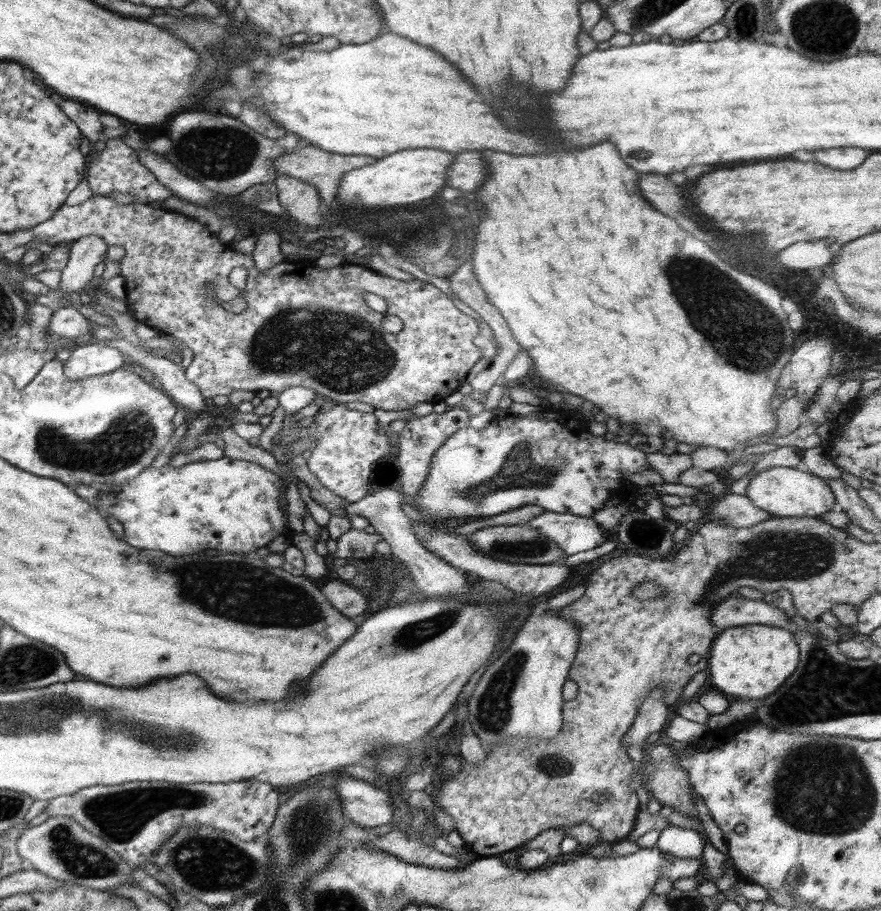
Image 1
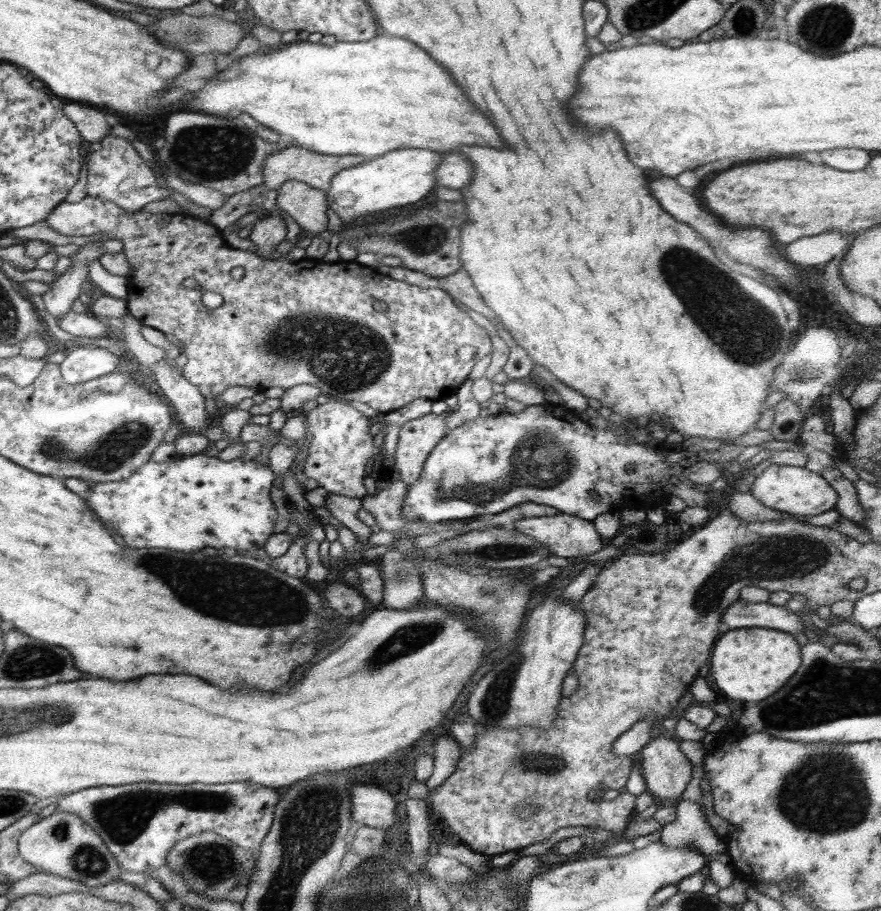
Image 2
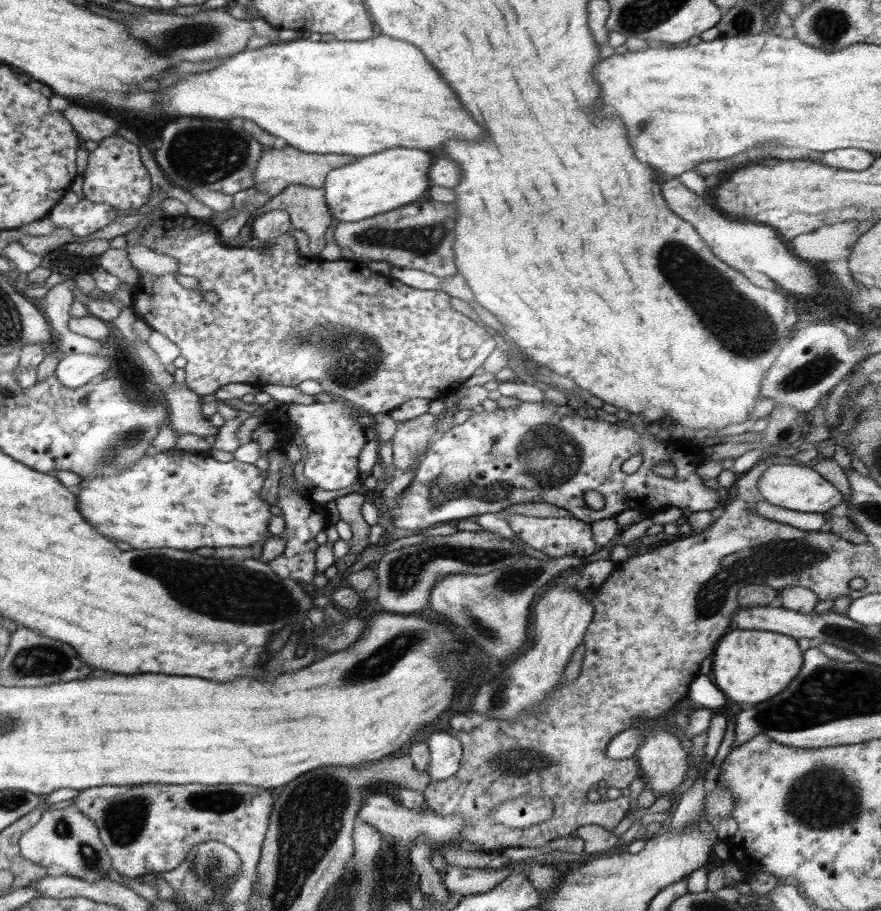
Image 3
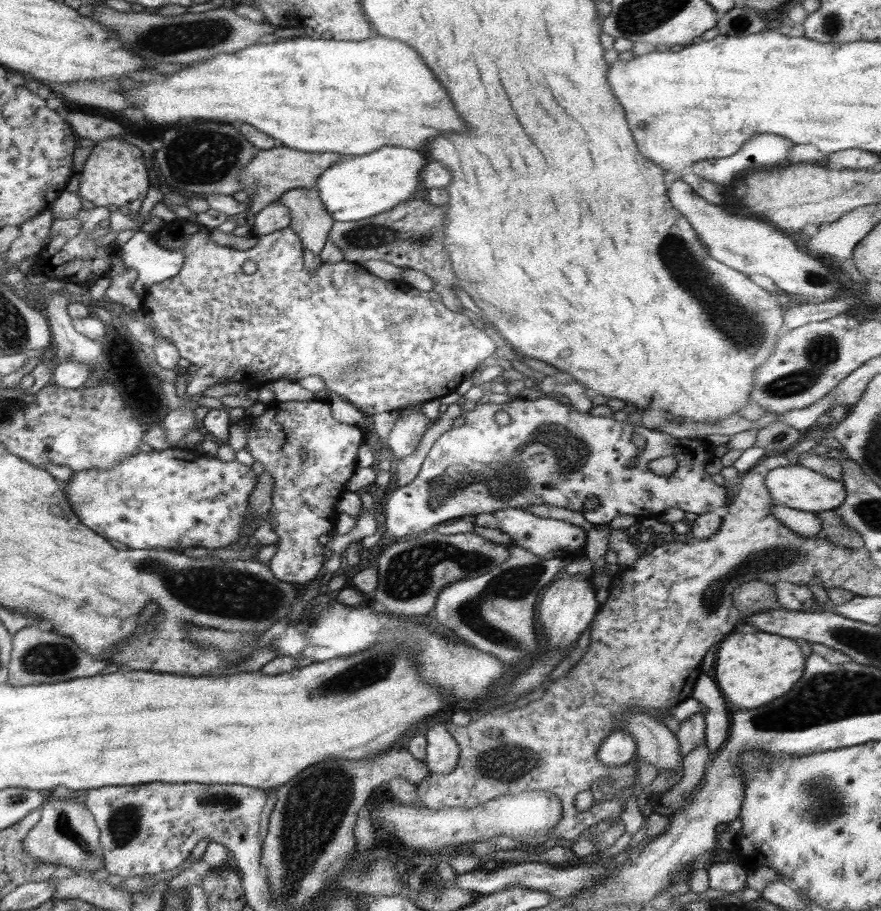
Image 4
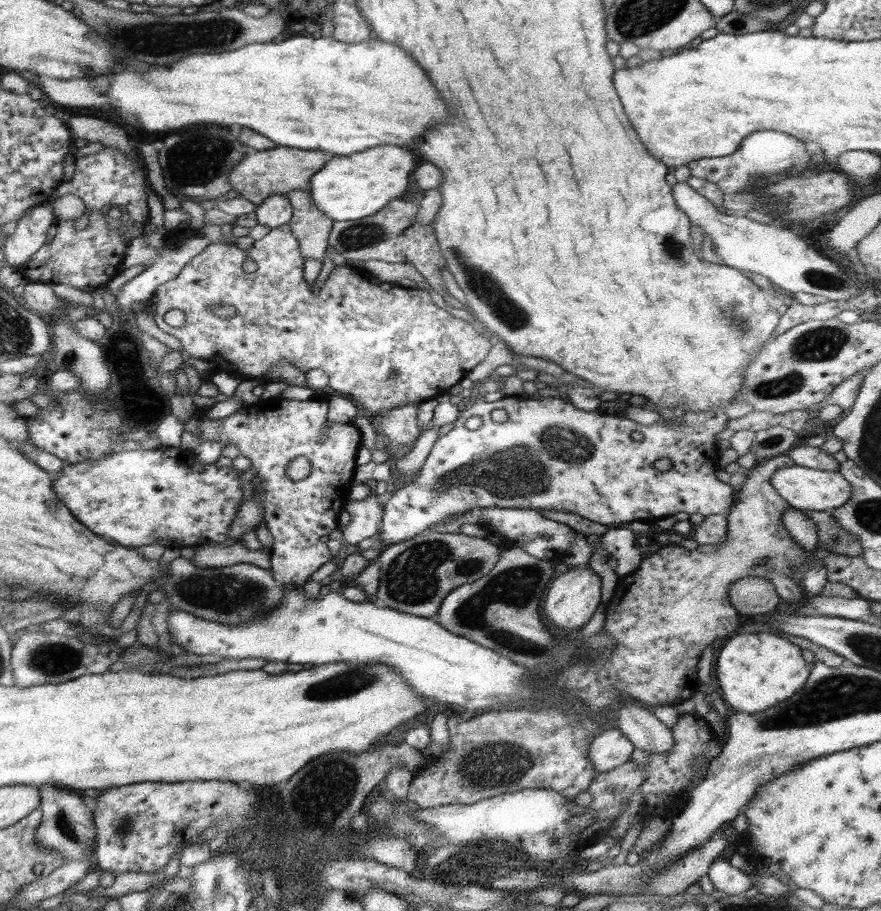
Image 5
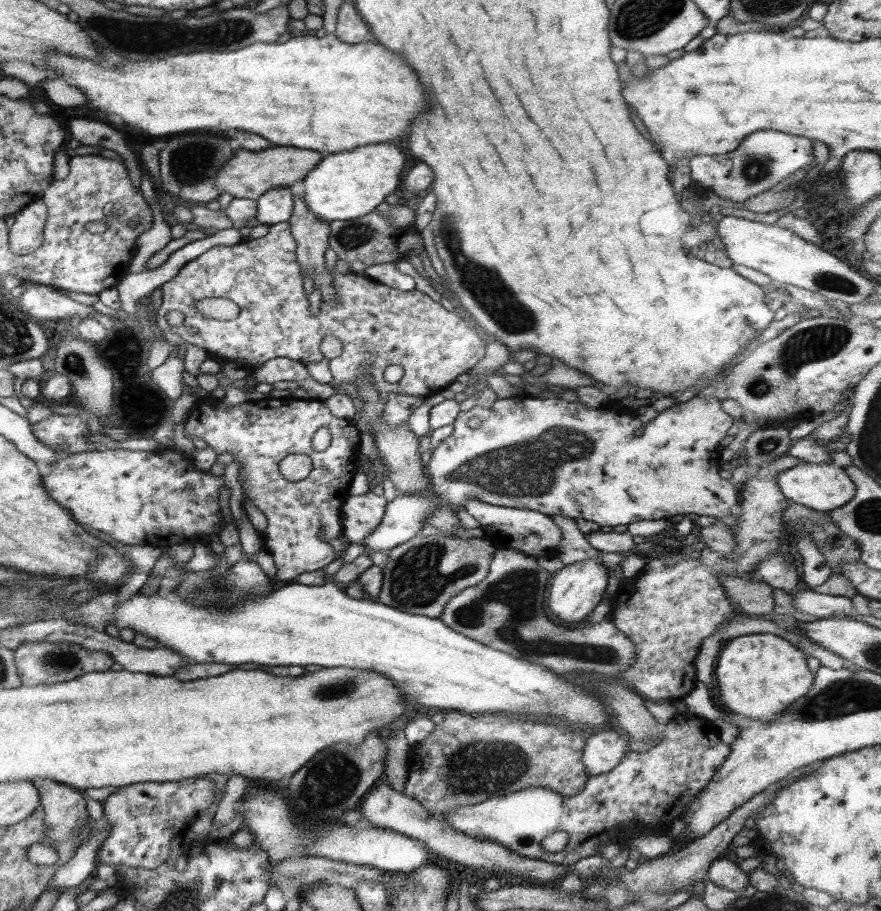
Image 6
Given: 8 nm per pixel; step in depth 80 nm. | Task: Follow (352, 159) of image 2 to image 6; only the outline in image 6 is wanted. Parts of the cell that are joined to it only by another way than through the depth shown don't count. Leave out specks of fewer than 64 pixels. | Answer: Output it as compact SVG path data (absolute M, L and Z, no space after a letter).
M275 145L260 151L251 151L237 147L235 153L222 165L215 177L215 185L221 194L228 192L234 198L247 198L258 200L271 188L279 186L292 186L295 182L303 181L304 177L324 157L316 151L296 147L281 147Z

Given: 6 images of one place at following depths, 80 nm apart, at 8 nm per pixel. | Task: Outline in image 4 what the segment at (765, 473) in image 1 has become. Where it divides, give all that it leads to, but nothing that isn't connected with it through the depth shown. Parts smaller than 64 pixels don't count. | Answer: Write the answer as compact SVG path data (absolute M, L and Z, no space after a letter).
M786 465L773 468L764 479L764 484L776 505L789 506L806 512L836 510L843 502L846 491L842 480L832 480L810 467Z

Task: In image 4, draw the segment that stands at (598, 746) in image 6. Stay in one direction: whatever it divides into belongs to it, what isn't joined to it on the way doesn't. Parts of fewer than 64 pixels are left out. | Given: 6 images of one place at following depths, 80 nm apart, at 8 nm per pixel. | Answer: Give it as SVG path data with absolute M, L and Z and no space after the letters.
M615 730L598 748L596 756L604 766L622 766L622 764L633 763L636 755L636 744L630 734L624 730Z

